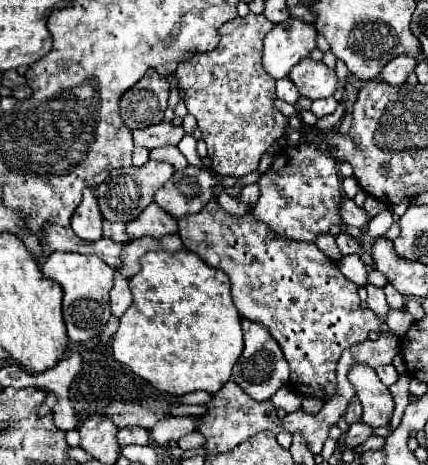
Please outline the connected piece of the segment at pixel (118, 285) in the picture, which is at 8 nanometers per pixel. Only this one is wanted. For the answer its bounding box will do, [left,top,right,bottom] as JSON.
[111,270,131,318]

